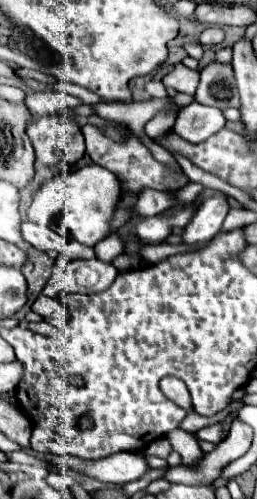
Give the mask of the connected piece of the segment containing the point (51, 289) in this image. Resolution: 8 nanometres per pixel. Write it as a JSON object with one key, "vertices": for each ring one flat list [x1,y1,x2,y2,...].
{"vertices":[[75,260,67,264,65,272,55,280,49,280,43,294,57,298,61,292,81,292,81,294,95,294,107,290,119,270,113,264,93,260]]}

